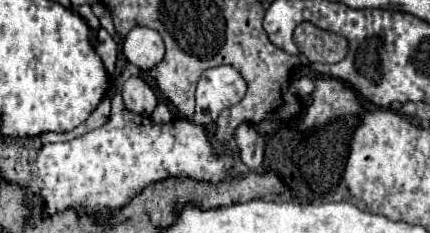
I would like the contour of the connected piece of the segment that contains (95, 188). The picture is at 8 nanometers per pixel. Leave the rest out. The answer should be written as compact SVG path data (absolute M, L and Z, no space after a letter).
M221 65L207 69L197 83L197 111L189 121L173 121L165 125L155 125L149 117L141 117L129 113L121 101L121 95L115 95L111 101L111 117L107 123L95 131L89 131L81 137L75 137L65 143L43 145L37 151L37 159L33 167L37 169L37 201L45 201L49 205L49 213L53 209L65 209L65 205L77 205L77 209L89 209L89 213L109 213L109 209L117 209L117 205L125 205L133 193L139 193L149 181L157 181L157 177L169 177L169 173L193 173L193 177L221 177L231 167L233 159L229 155L215 155L209 143L205 125L213 123L215 115L223 109L237 105L245 95L245 79L231 65Z

